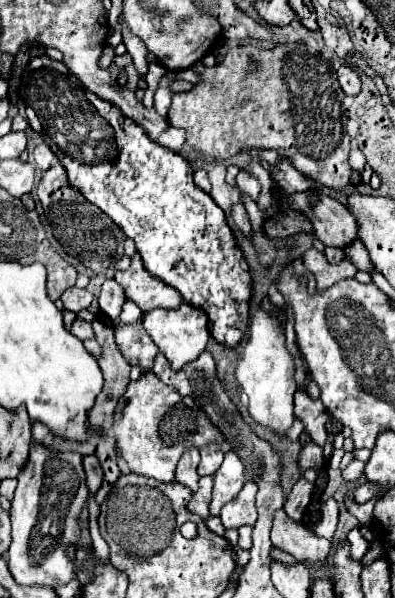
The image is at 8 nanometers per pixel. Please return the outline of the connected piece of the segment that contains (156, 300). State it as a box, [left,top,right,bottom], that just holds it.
[115,253,183,313]

